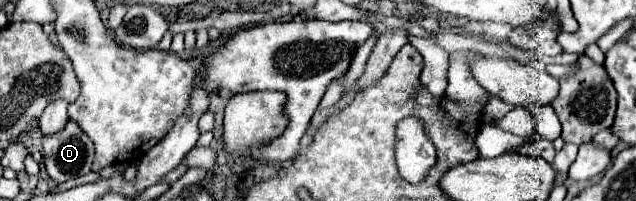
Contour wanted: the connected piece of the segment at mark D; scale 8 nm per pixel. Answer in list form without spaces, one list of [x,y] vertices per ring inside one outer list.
[[[69,120],[63,130],[43,134],[43,158],[49,176],[55,182],[65,182],[91,172],[93,142],[77,122]]]

